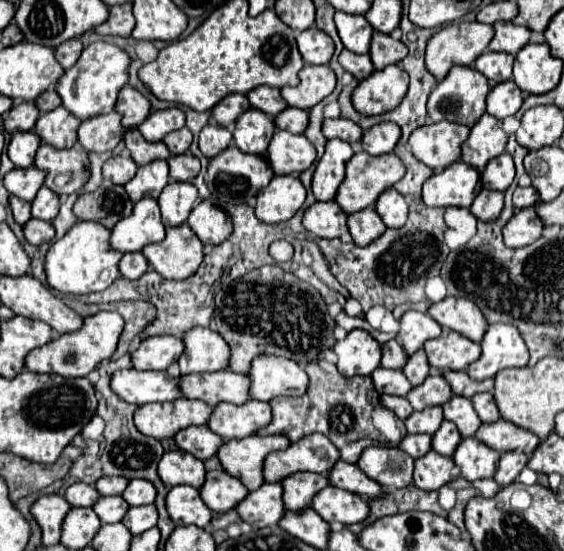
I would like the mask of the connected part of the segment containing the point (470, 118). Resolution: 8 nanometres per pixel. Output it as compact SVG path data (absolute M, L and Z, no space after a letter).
M453 66L449 70L449 74L445 76L445 80L441 80L427 102L427 114L431 118L431 122L455 122L455 124L465 124L465 126L473 126L483 114L485 114L485 98L489 94L489 82L483 74L477 74L477 70L473 70L471 66Z

